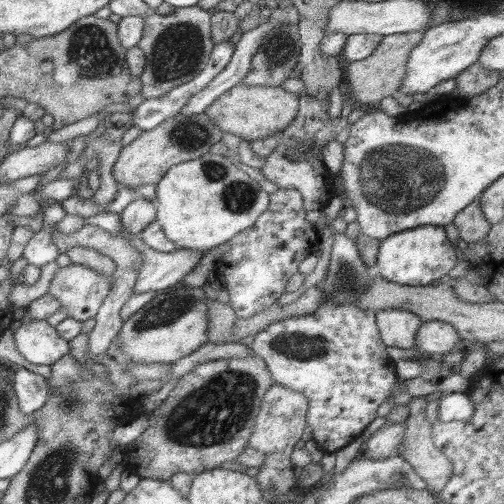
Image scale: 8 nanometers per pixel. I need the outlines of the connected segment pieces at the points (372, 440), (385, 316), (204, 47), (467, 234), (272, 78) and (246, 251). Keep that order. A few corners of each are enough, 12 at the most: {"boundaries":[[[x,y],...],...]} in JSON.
{"boundaries":[[[386,420],[366,439],[361,454],[384,459],[397,454],[405,427]],[[405,309],[374,311],[385,347],[411,349],[422,320]],[[197,5],[144,17],[142,100],[200,73],[214,42]],[[479,199],[457,212],[452,223],[466,244],[483,240],[490,228]],[[298,26],[261,39],[241,83],[279,86],[300,55]],[[278,188],[214,270],[236,318],[276,304],[317,250],[299,193]]]}

